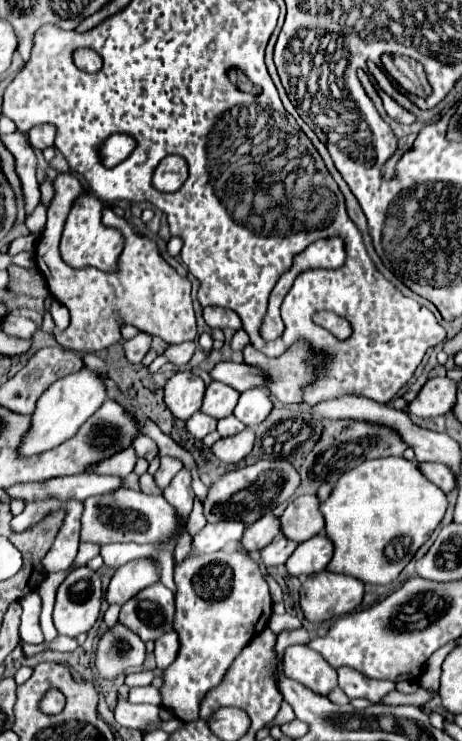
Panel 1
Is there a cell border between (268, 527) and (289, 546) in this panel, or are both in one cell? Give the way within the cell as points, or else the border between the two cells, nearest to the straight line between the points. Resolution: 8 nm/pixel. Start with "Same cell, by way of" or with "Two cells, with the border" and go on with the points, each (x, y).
Two cells, with the border (257, 554), (264, 547), (266, 547), (266, 545), (272, 543), (272, 541), (274, 541), (274, 539), (281, 534)

